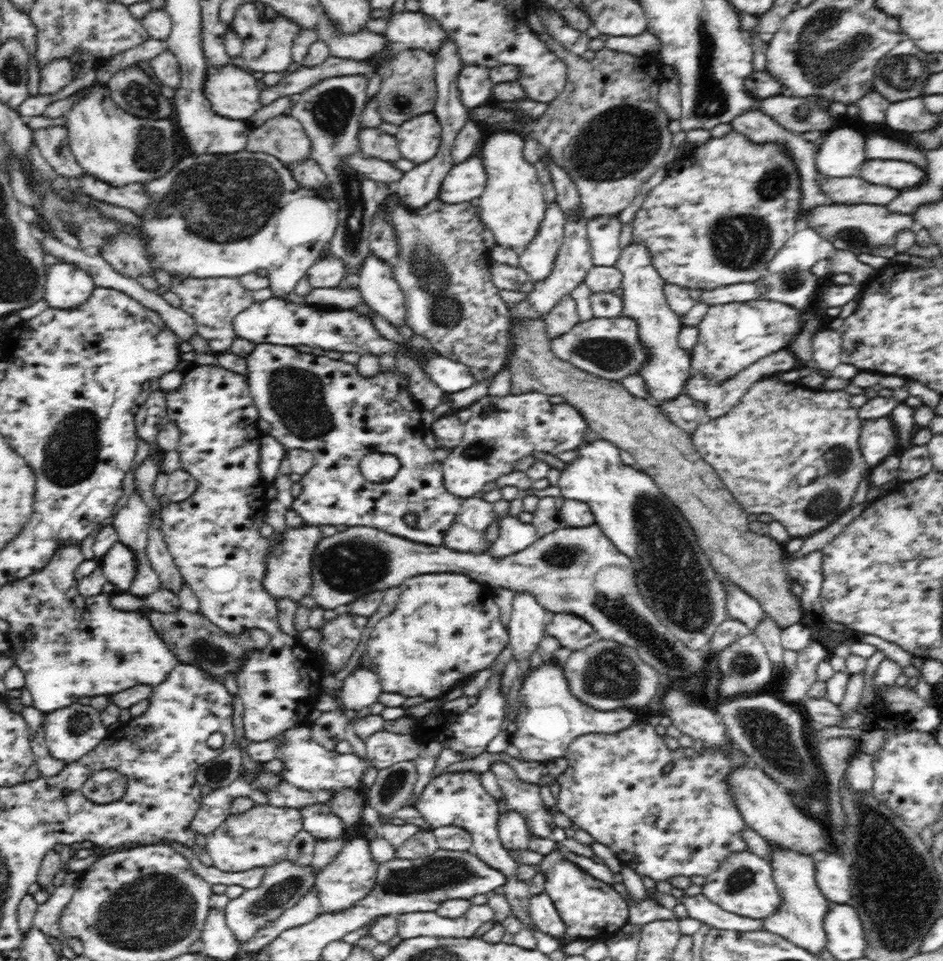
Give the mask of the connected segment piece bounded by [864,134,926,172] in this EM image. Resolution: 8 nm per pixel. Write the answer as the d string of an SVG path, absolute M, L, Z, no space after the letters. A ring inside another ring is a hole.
M878 134L864 136L864 140L864 152L868 159L894 158L894 160L913 162L926 172L926 155L921 149Z

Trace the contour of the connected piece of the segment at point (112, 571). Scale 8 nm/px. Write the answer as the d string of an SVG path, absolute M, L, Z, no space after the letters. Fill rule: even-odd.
M116 541L99 564L107 582L114 584L118 592L126 592L131 587L136 576L137 557L126 544Z

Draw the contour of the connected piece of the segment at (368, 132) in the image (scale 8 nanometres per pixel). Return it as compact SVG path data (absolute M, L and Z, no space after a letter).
M361 127L358 136L362 155L390 163L400 160L401 154L394 135L384 133L378 127Z

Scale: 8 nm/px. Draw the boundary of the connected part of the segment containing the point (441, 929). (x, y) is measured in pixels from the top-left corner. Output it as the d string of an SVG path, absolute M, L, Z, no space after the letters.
M486 904L471 906L464 916L456 919L440 917L436 912L418 912L403 918L404 924L397 930L402 941L420 936L472 939L484 923L494 921L494 912Z

